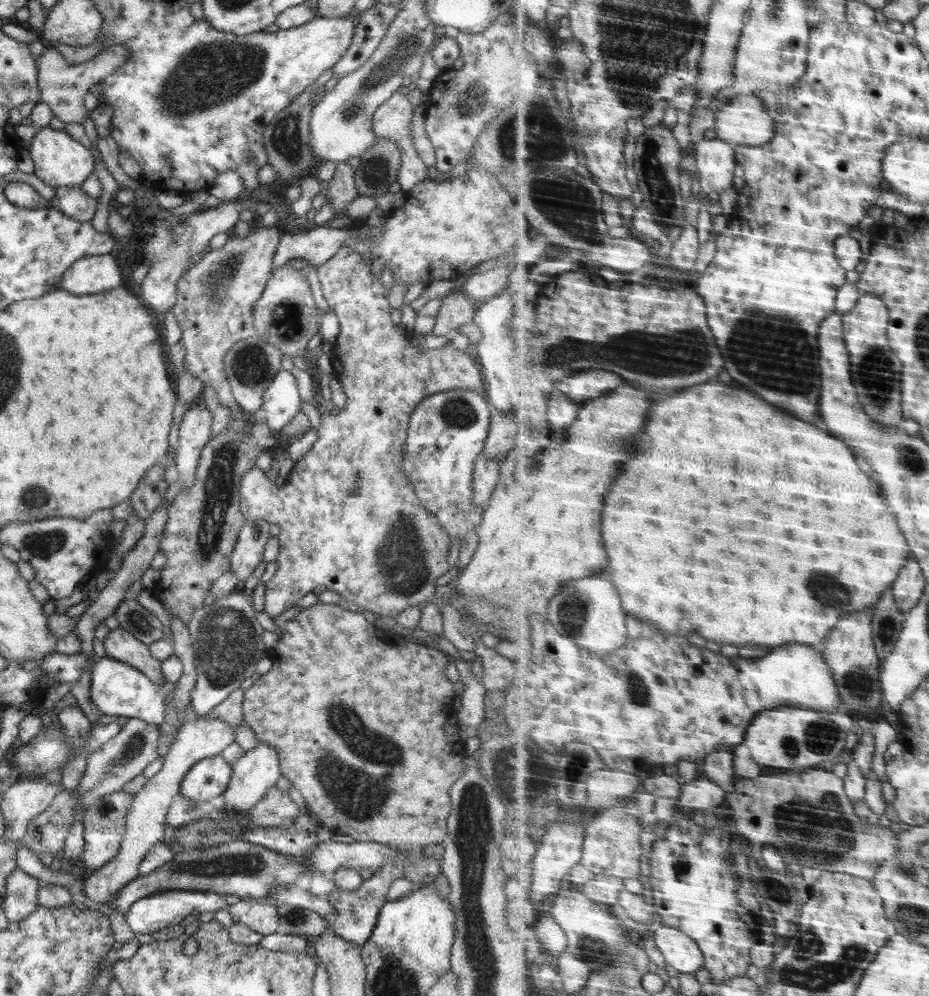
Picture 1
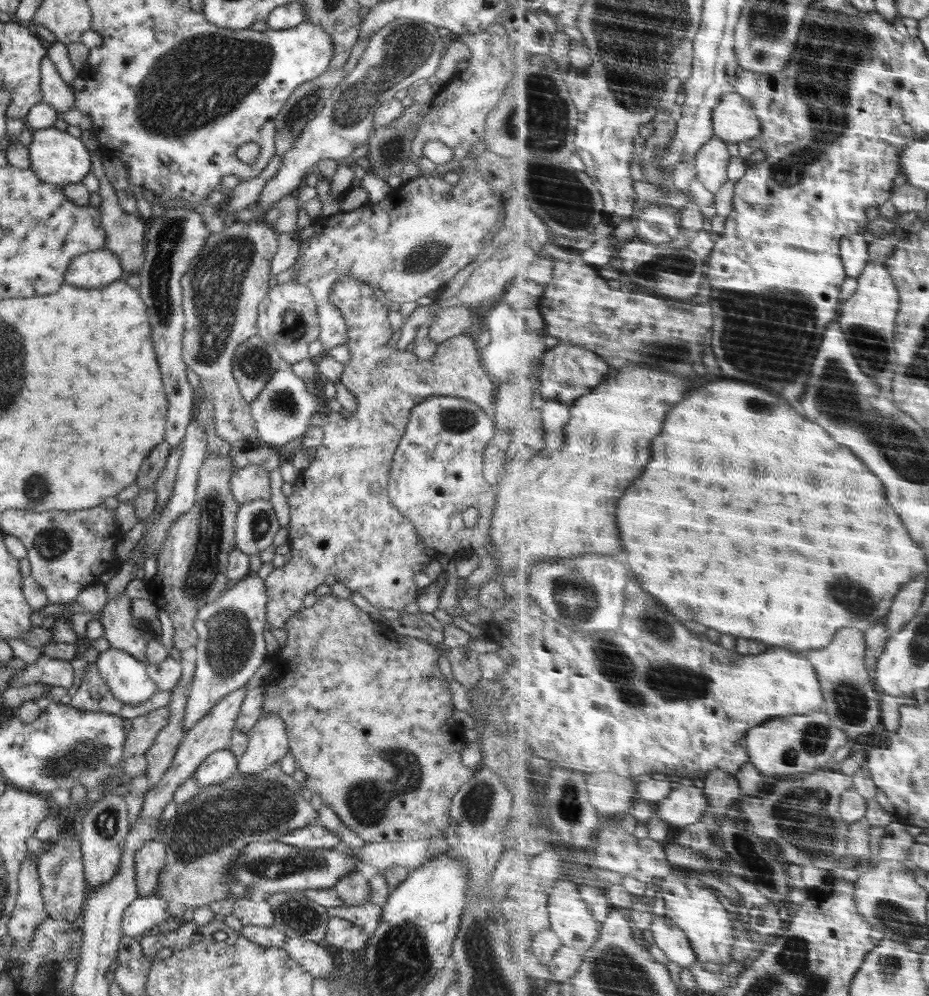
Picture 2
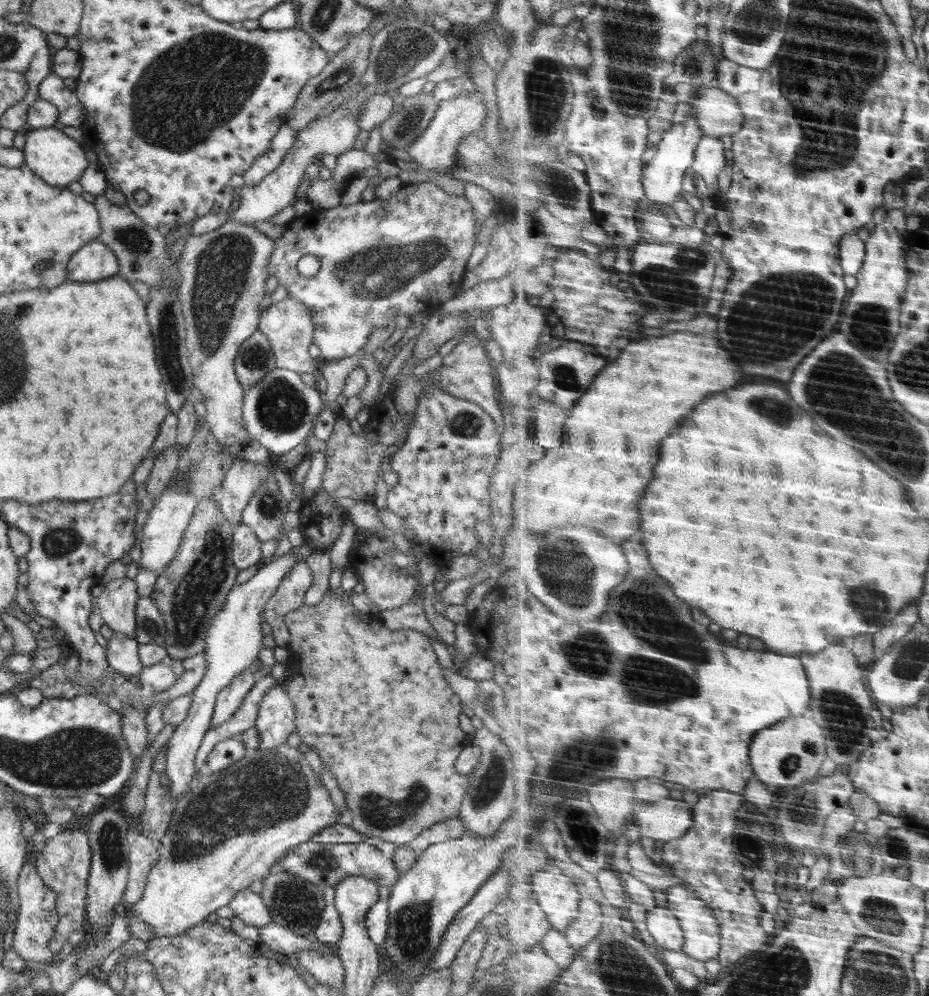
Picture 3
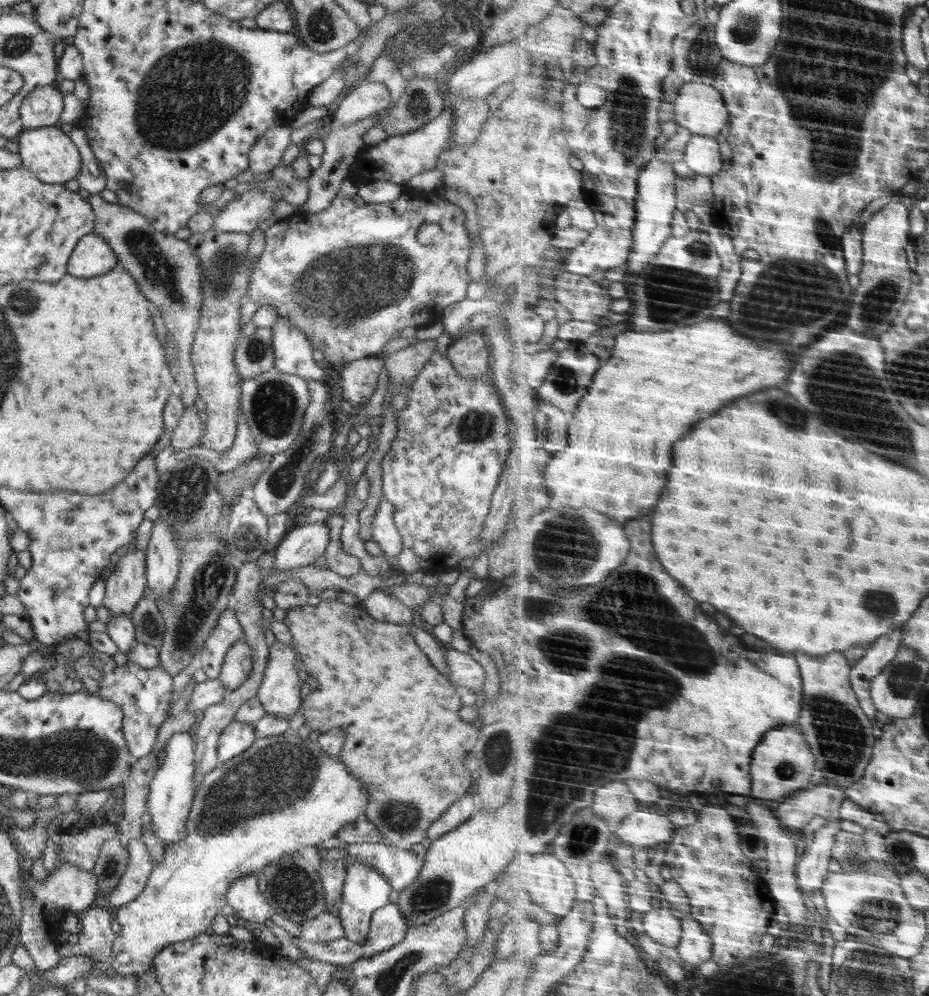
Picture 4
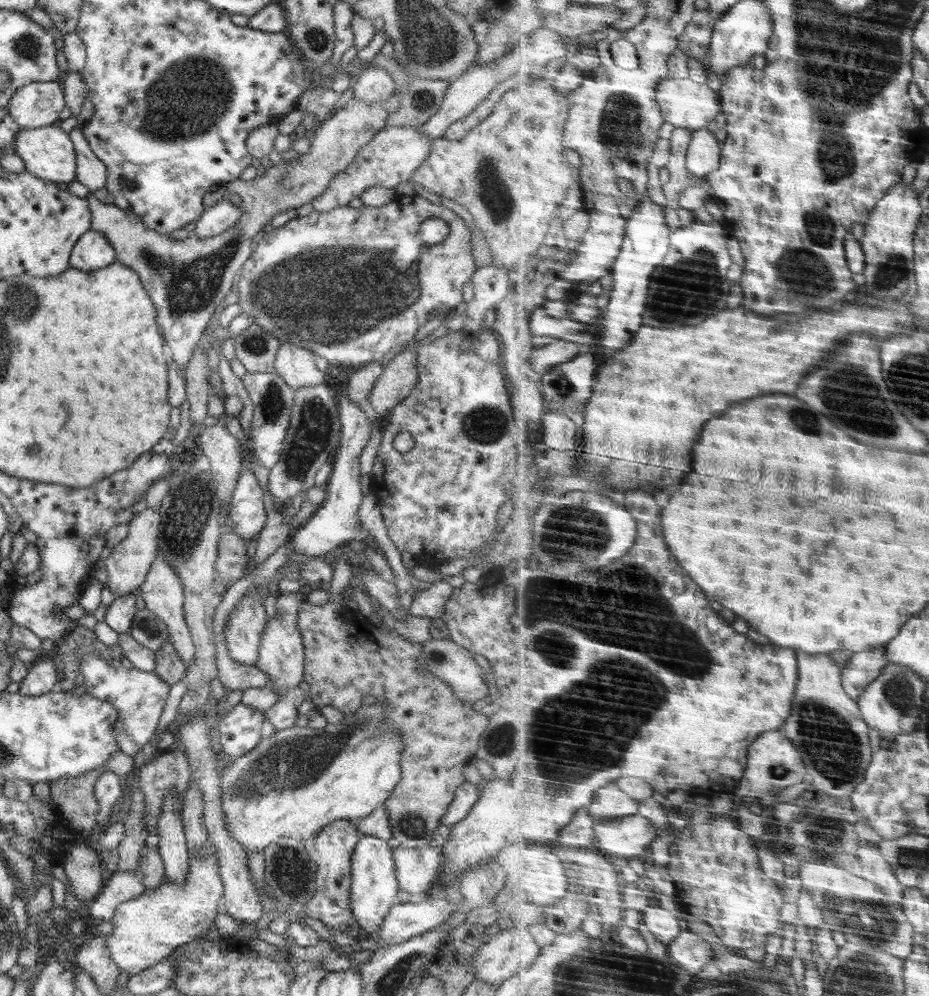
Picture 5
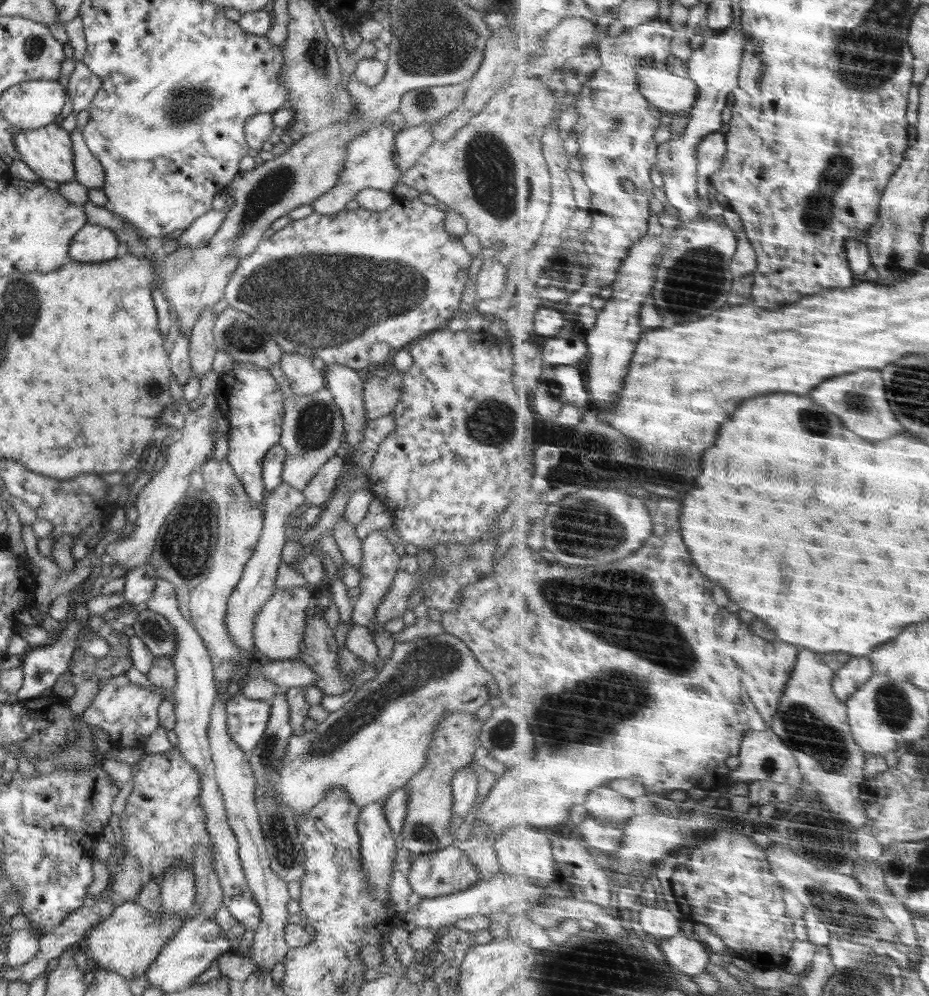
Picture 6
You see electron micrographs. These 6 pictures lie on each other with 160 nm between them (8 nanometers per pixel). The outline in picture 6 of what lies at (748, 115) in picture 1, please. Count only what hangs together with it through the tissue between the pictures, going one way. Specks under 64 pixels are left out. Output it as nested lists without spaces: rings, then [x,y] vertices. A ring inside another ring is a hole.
[[[661,61],[647,62],[639,70],[639,79],[642,94],[672,117],[681,112],[690,116],[701,94],[692,77],[676,76],[670,66]]]

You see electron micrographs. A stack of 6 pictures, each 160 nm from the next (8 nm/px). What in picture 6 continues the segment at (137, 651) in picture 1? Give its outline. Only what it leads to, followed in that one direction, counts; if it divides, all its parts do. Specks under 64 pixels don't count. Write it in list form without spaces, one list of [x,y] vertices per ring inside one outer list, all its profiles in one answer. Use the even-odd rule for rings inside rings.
[[[213,393],[208,394],[198,410],[184,414],[185,425],[182,430],[175,432],[178,438],[169,440],[162,448],[158,448],[166,456],[166,464],[156,473],[155,477],[152,477],[149,483],[145,484],[135,500],[138,512],[135,522],[137,527],[128,536],[122,536],[106,547],[108,556],[114,558],[116,564],[124,566],[128,571],[149,564],[160,527],[167,521],[168,515],[191,487],[189,474],[199,467],[202,468],[214,454],[215,435],[210,419],[218,407],[216,396]]]

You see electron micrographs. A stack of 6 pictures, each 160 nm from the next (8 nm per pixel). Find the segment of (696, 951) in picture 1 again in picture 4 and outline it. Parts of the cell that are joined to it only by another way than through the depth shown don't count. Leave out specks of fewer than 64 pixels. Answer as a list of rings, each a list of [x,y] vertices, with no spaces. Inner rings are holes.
[[[654,910],[644,914],[645,932],[656,942],[669,948],[677,948],[685,931],[683,919],[674,916],[670,910]]]

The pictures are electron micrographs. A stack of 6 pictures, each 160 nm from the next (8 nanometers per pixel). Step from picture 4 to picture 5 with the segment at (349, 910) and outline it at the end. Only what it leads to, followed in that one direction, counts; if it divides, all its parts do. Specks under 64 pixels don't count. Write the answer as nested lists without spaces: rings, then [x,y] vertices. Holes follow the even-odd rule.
[[[362,834],[351,856],[350,908],[359,927],[365,935],[377,938],[377,932],[388,909],[398,903],[401,890],[395,875],[395,862],[392,848],[387,840]]]

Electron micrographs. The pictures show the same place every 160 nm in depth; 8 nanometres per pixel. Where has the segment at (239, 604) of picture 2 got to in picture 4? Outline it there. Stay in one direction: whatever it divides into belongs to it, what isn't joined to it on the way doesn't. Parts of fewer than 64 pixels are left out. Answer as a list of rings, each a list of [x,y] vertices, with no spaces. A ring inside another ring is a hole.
[[[304,520],[302,526],[291,526],[279,541],[278,548],[272,552],[275,558],[274,565],[271,569],[264,569],[262,571],[261,582],[262,579],[267,580],[269,574],[271,574],[273,570],[281,572],[281,570],[293,570],[293,568],[300,568],[306,564],[313,564],[314,561],[318,560],[320,556],[325,554],[329,542],[330,529],[327,527],[325,521],[309,523]],[[188,731],[172,735],[164,749],[167,751],[167,757],[154,773],[149,786],[148,812],[151,816],[155,835],[165,842],[166,847],[186,836],[186,819],[190,814],[195,795],[194,746],[194,738]]]

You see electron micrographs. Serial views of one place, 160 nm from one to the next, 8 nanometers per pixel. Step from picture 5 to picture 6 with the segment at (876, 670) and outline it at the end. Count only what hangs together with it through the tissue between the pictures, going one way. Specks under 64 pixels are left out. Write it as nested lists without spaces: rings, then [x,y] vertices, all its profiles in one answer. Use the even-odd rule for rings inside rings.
[[[869,656],[856,657],[846,664],[846,667],[837,671],[834,677],[834,688],[837,695],[848,701],[874,677],[874,666]]]

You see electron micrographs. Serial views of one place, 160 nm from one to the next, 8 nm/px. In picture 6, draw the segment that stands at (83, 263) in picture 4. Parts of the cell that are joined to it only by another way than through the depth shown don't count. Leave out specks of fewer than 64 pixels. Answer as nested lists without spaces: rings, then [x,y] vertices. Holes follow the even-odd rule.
[[[86,223],[72,237],[68,254],[74,261],[104,263],[121,255],[121,247],[109,228]]]

